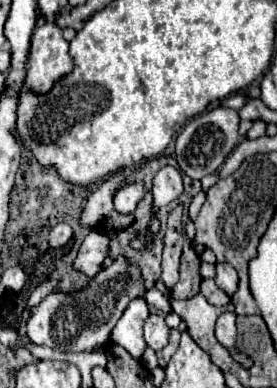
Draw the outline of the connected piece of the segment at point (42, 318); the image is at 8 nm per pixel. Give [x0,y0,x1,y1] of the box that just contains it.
[27,258,145,352]

